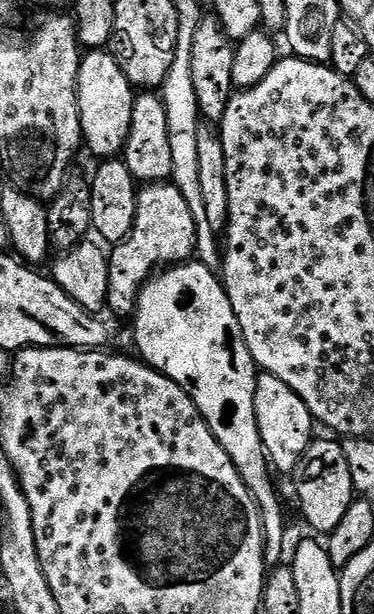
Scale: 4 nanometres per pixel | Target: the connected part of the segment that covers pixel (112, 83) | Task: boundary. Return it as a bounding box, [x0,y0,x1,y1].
[78,48,135,160]

